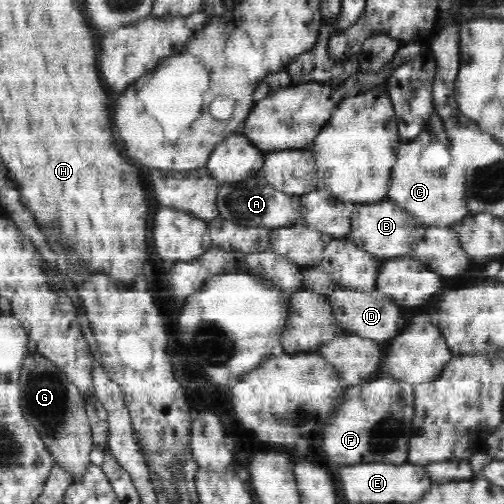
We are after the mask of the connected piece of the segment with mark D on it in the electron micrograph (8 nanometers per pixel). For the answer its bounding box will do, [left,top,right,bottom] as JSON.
[327,288,402,340]

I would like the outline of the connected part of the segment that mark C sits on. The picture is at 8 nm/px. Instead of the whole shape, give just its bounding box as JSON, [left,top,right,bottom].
[388,112,468,228]

